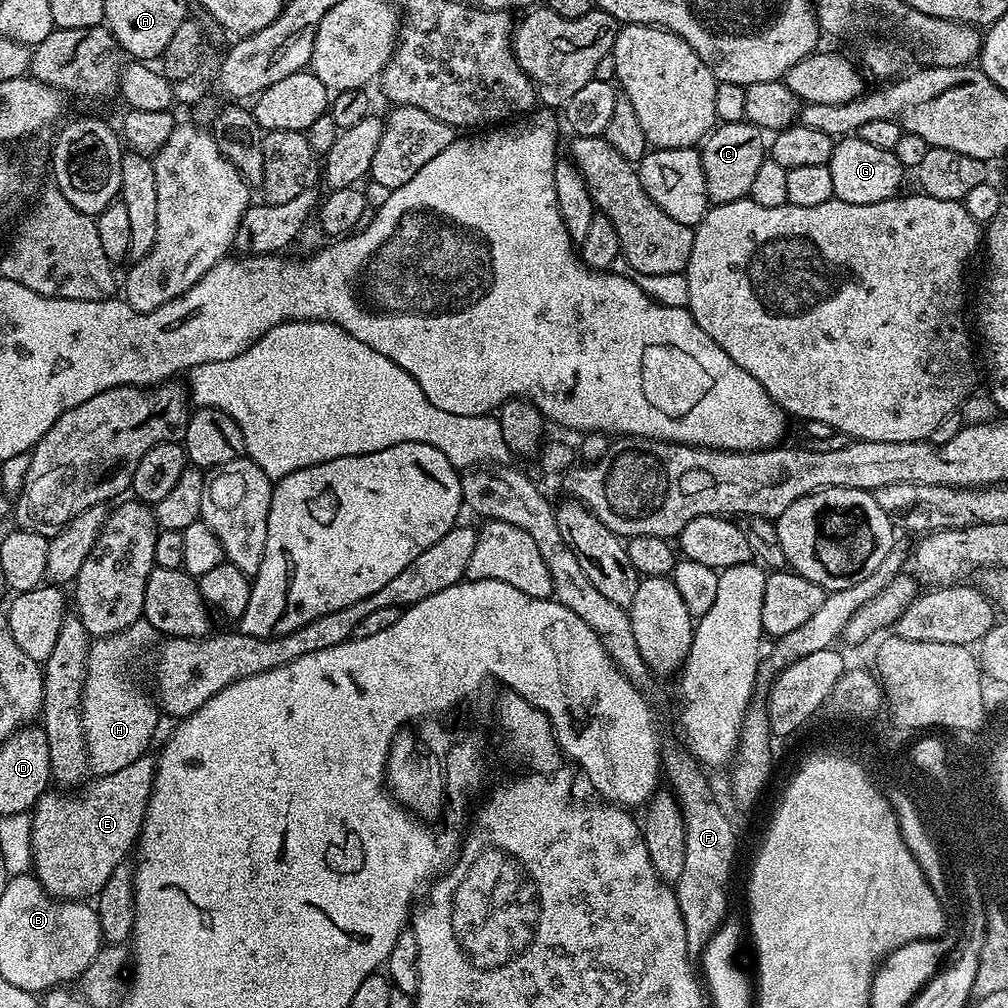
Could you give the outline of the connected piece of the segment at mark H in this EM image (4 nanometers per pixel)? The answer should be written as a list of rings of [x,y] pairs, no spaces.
[[[141,618],[118,634],[91,641],[80,713],[88,747],[88,766],[96,776],[122,770],[122,766],[130,766],[130,762],[149,751],[148,743],[160,724],[162,712],[151,695],[144,696],[143,690],[136,688],[135,682],[124,673],[124,667],[135,652],[150,647],[157,636],[158,633]]]

